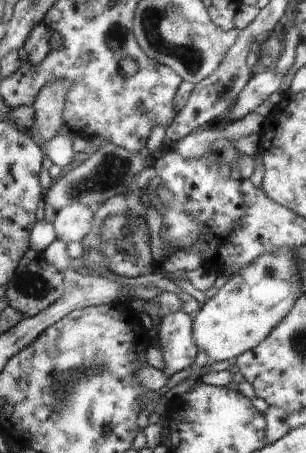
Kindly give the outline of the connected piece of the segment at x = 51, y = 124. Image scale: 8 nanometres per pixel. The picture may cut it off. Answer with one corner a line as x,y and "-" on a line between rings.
59,79
47,83
35,99
34,125
30,131
38,144
56,137
63,124
66,94
71,83
67,79

